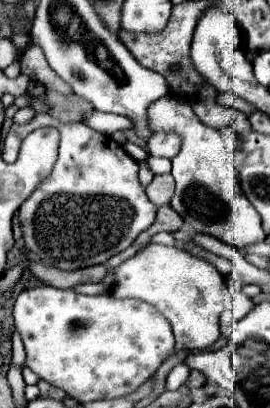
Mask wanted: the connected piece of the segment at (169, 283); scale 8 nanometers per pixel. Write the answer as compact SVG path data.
M149 243L137 255L115 267L113 279L113 297L145 301L171 323L177 351L205 349L219 339L219 317L229 307L231 295L225 277L205 259L175 247Z

